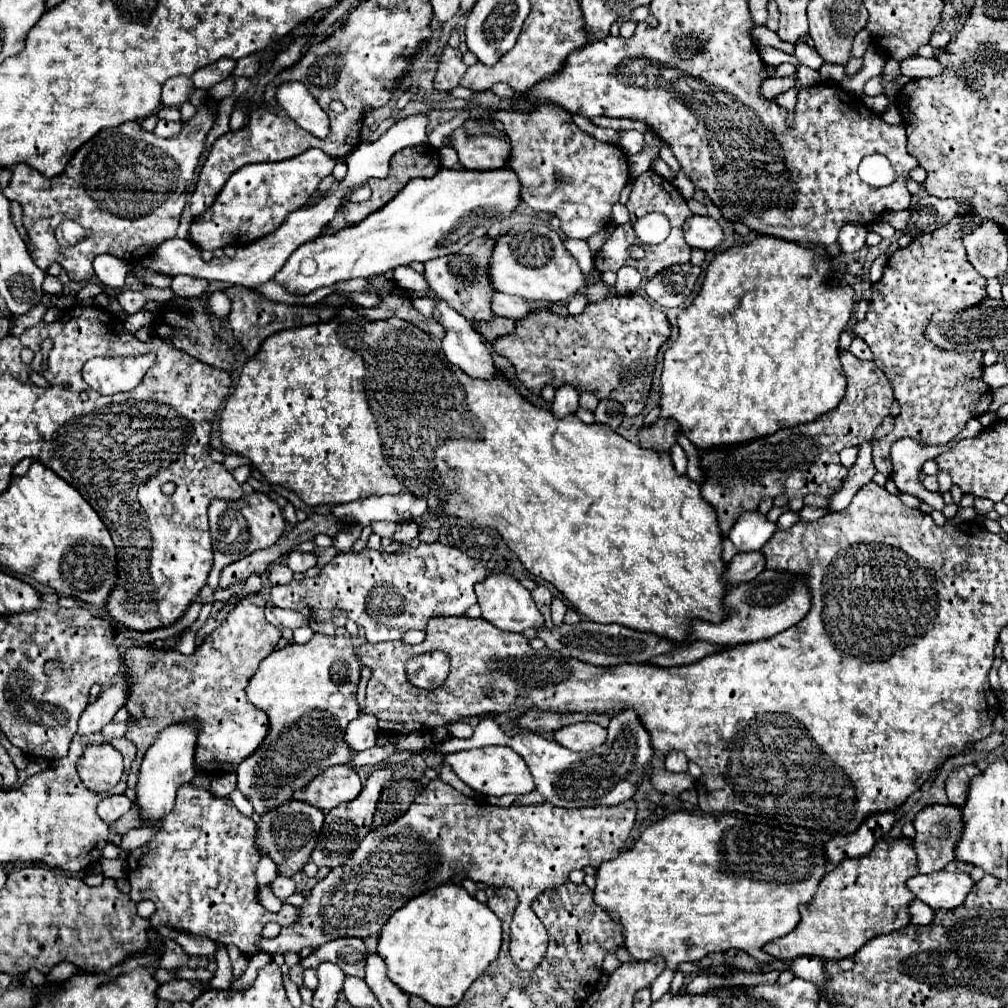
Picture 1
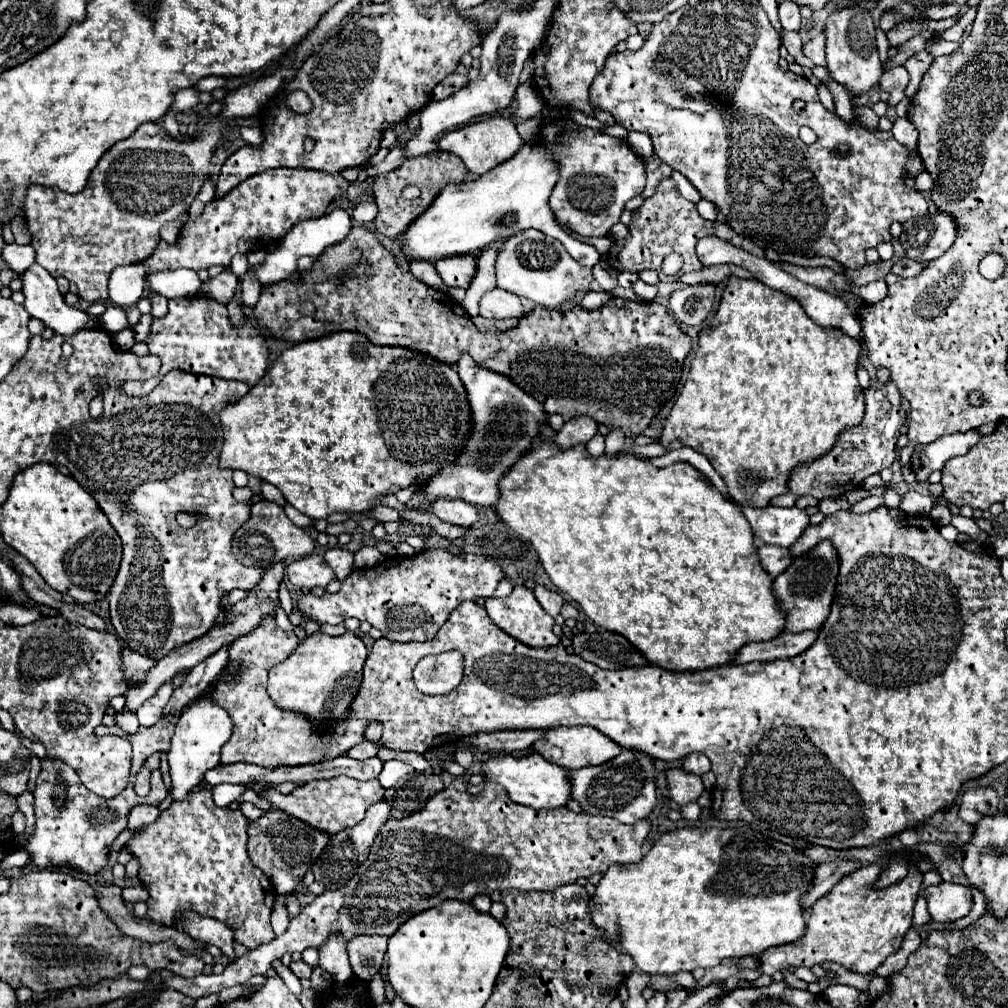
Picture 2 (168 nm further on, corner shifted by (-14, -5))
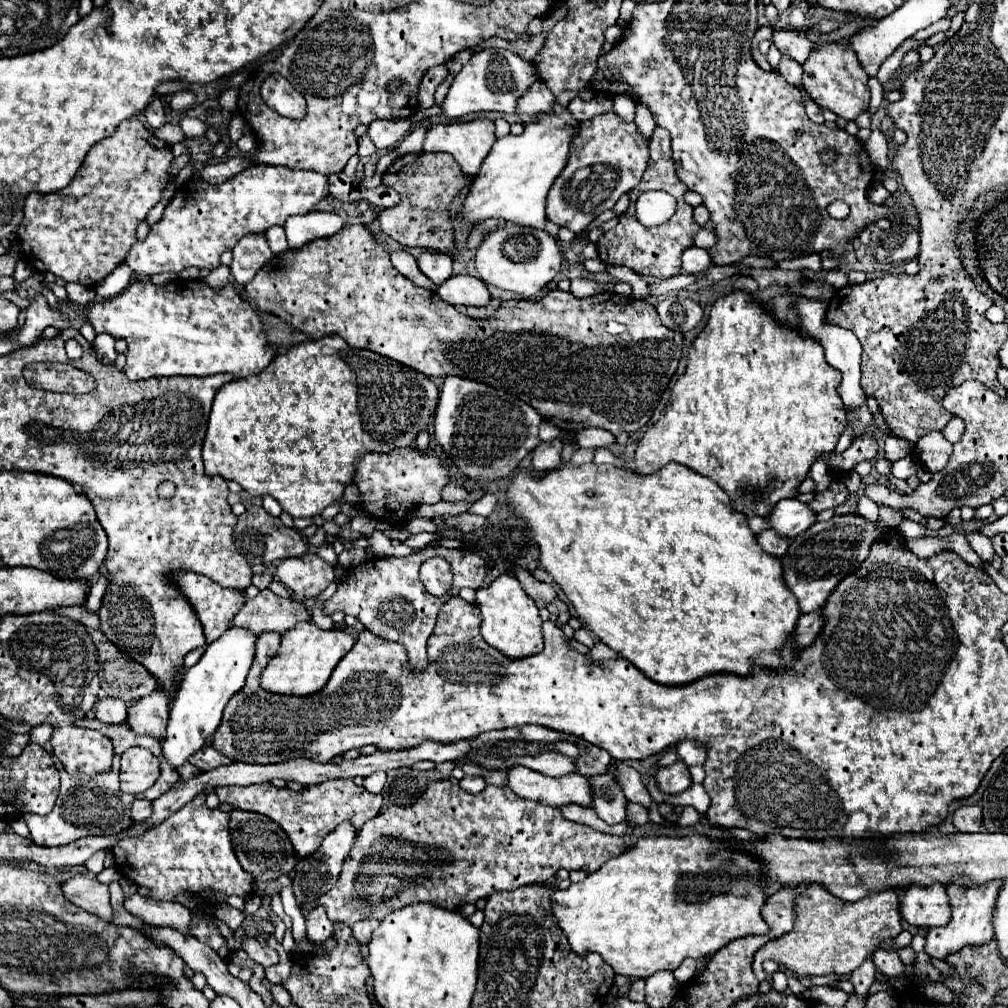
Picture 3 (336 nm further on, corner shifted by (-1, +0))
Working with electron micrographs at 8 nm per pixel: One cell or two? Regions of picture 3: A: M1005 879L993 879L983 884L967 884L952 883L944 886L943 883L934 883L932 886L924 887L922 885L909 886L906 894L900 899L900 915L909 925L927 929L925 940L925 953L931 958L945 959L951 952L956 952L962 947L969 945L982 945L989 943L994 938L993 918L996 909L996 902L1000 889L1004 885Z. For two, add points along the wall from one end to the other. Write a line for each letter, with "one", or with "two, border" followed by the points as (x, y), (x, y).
A: two, border (947, 886), (946, 892), (951, 907), (949, 920), (942, 926), (932, 926), (927, 930)

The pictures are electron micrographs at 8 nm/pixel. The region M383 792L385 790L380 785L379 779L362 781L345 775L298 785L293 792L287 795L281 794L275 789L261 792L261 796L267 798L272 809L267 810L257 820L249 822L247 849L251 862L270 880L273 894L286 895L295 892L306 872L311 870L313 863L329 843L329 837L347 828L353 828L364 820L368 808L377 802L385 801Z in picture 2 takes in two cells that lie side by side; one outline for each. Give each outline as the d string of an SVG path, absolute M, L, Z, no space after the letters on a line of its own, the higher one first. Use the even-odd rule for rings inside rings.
M338 775L331 779L315 780L303 785L298 785L290 794L281 794L277 790L261 792L267 798L270 807L289 816L298 818L311 828L320 830L331 837L347 828L353 828L364 820L367 809L377 802L385 801L385 790L380 785L379 779L367 781L356 780L345 775Z
M267 810L257 820L250 821L248 826L249 858L270 880L275 895L295 892L327 843L329 843L329 835L279 810Z

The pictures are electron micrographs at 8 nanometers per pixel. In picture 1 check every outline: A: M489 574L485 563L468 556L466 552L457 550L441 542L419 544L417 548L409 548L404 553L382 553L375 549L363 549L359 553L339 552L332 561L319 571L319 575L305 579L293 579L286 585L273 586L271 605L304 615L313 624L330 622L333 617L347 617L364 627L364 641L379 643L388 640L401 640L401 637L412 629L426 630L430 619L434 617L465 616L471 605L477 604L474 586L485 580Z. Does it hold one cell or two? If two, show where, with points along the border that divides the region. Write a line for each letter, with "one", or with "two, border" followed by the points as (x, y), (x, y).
A: one

